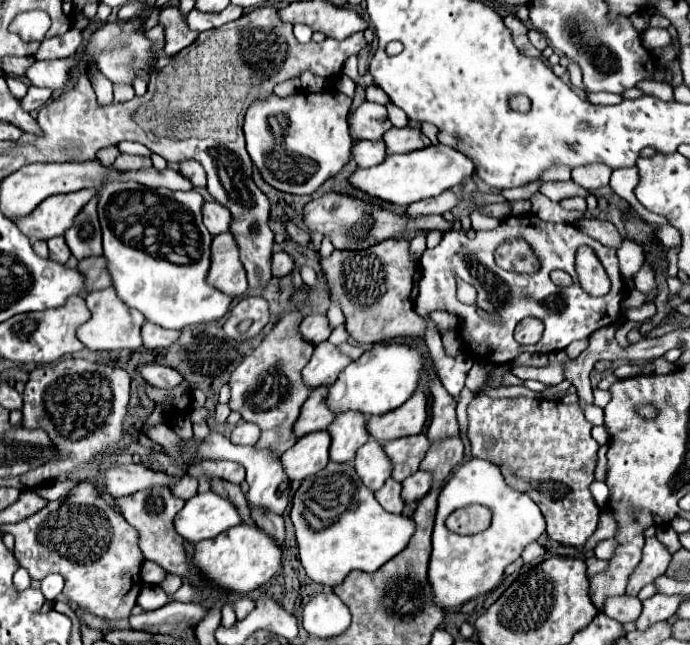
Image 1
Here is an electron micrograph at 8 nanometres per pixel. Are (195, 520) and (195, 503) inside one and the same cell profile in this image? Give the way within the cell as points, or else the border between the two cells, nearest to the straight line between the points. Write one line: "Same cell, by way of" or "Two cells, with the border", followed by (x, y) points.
Same cell, by way of (193, 512)

